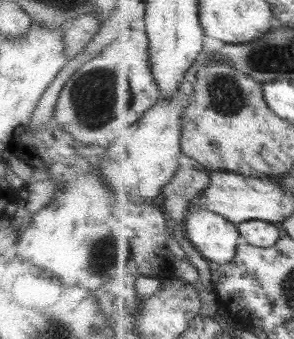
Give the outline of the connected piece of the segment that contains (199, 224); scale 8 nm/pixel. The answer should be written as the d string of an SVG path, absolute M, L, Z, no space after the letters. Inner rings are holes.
M192 207L185 216L185 232L191 244L209 262L228 264L242 240L235 222L204 207Z

